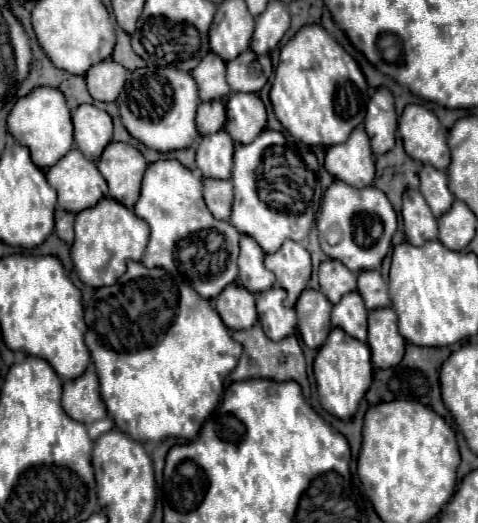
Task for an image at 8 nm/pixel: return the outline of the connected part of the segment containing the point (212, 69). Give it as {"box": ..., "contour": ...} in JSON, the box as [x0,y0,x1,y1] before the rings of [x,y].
{"box":[191,51,231,101],"contour":[[[209,51],[201,59],[201,63],[191,71],[191,75],[197,81],[201,101],[223,99],[231,91],[229,83],[225,81],[225,61],[213,51]]]}

